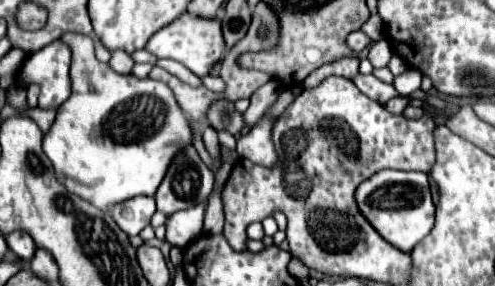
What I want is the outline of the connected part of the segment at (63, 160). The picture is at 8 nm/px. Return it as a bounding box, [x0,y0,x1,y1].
[43,33,191,211]

